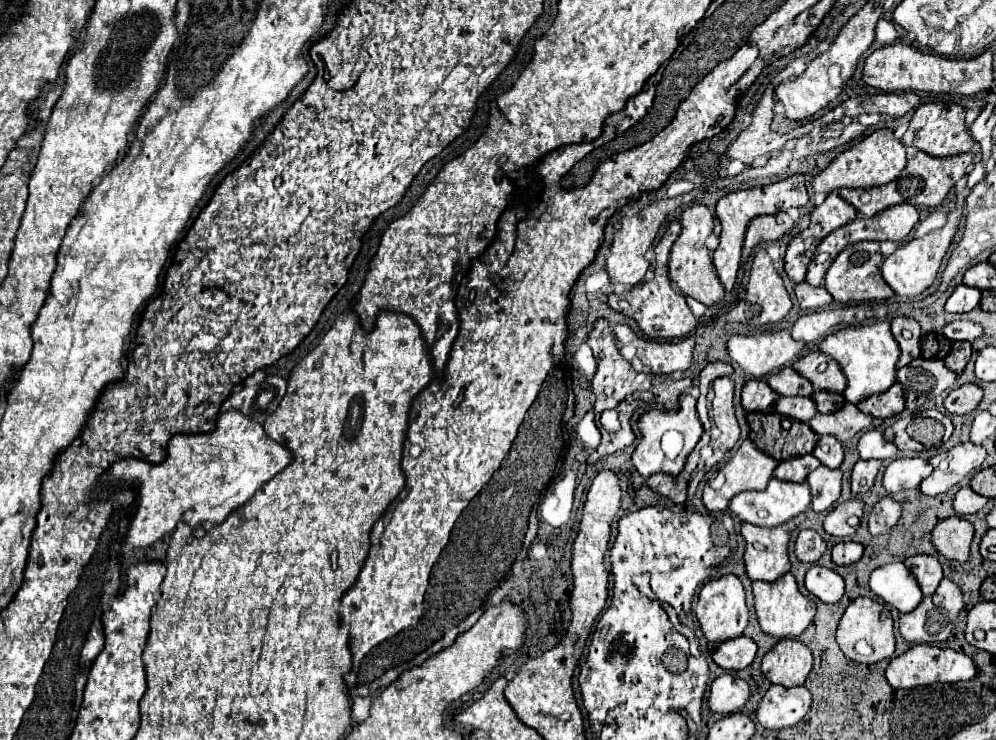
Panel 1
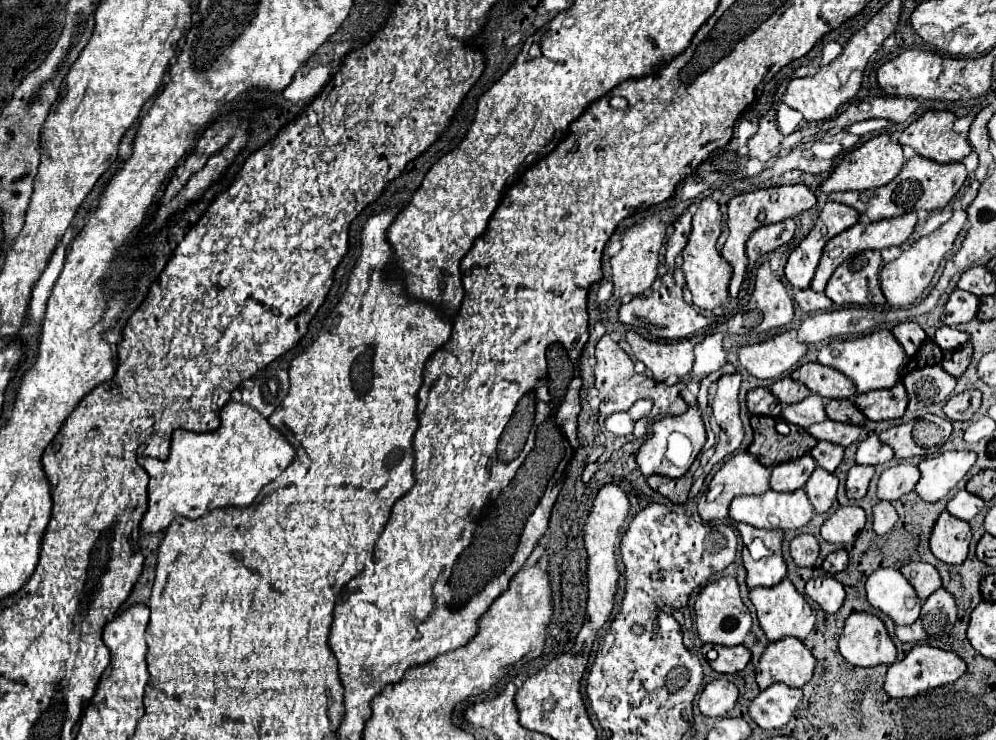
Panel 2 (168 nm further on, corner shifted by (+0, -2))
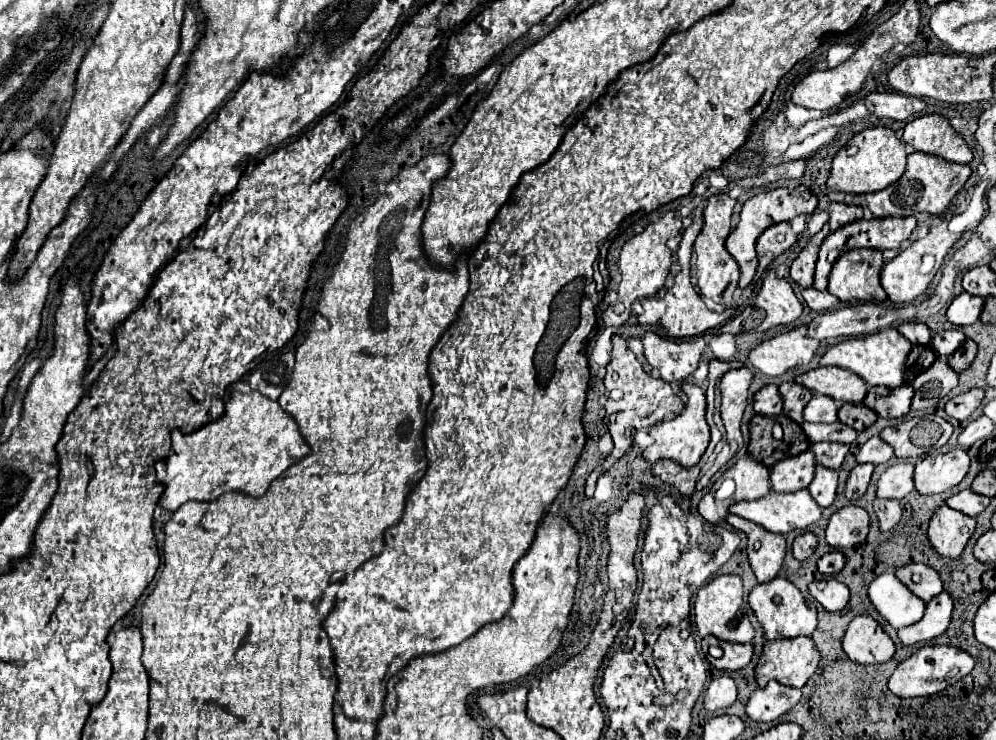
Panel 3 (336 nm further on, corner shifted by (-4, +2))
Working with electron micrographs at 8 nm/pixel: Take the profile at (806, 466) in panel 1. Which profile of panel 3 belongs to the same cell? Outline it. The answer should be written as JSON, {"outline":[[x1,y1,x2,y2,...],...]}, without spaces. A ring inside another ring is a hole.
{"outline":[[811,450,785,458,771,468,771,486,775,492,797,492,811,484,815,474,815,456]]}

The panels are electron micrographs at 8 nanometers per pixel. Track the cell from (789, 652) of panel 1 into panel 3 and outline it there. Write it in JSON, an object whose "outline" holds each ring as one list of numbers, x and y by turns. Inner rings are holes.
{"outline":[[795,636,795,638,779,638,779,640,767,640,763,648,763,656,759,658,759,664,755,668,757,684,759,688,765,688,769,680,777,680,791,688,803,688,805,682,815,674,819,666,819,650,815,648,813,640,807,636]]}

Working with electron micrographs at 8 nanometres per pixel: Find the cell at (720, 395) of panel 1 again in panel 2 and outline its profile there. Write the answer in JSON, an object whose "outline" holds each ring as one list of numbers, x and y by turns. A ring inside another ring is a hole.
{"outline":[[731,374,731,376,721,376,717,380,719,388,713,398,713,416,717,424,721,426,719,434,719,444,715,448,713,458,707,462,707,472,725,456,733,454,741,442,743,442,743,426,739,418,739,386,741,386,741,374]]}

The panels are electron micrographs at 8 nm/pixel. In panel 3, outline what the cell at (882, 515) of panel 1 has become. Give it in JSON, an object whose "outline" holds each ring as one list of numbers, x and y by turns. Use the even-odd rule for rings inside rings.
{"outline":[[877,498,873,502,873,508,875,508,875,514,879,518,879,528,881,530,891,530,899,524,901,520,901,506,897,500,883,500,883,498]]}

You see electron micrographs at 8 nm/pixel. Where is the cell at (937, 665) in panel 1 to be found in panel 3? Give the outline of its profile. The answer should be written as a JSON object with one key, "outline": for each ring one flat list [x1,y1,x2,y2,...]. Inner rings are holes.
{"outline":[[923,646,919,648,913,656,909,656,907,660,903,660,893,676,889,678,889,690,895,692,899,698,917,698,917,696,931,696,935,692,941,692,943,688,947,688,949,684,961,680,963,676,967,676,975,666,975,660,953,646]]}

